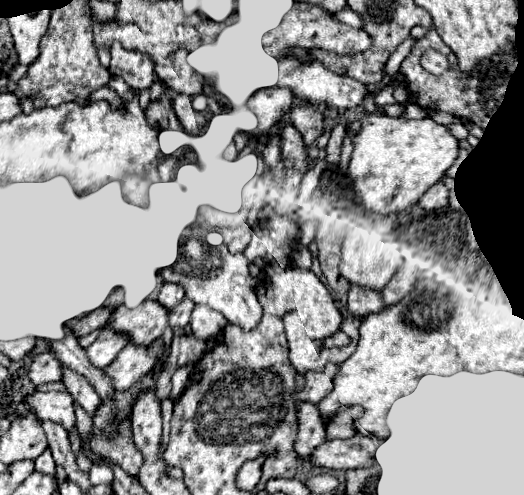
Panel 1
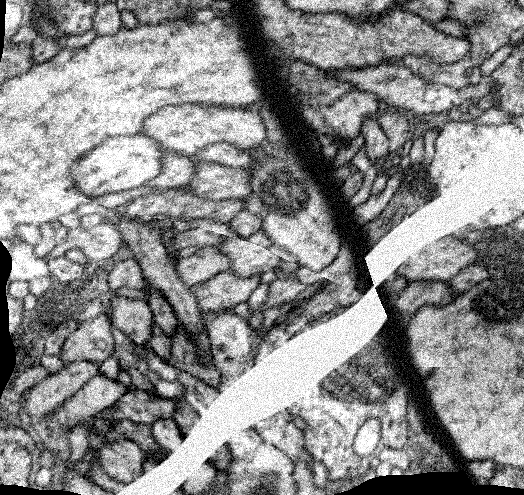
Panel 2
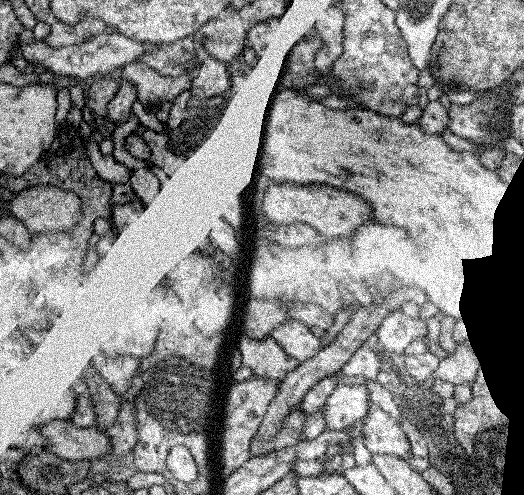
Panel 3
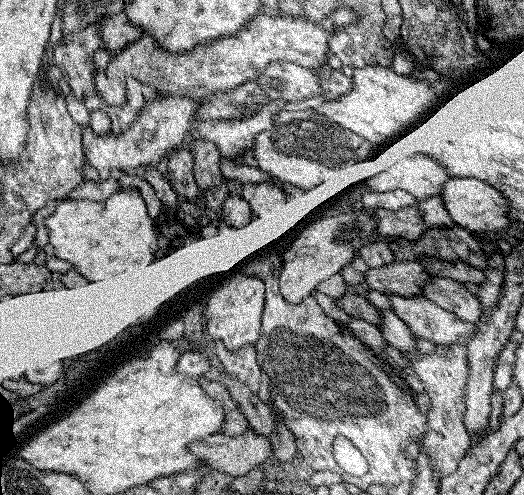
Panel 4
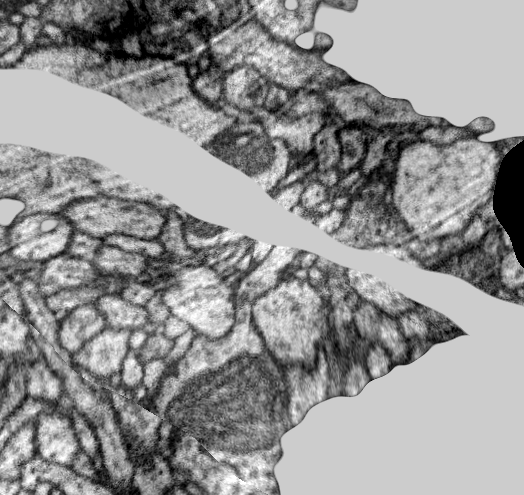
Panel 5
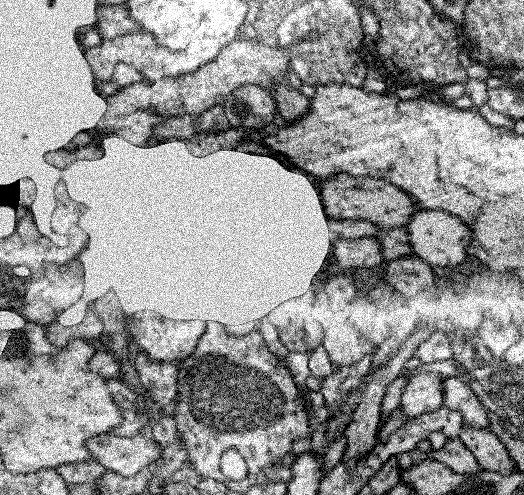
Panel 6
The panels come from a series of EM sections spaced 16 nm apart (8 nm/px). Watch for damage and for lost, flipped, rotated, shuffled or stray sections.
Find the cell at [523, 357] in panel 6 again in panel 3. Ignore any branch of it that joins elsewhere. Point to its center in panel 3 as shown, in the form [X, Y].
[460, 369]

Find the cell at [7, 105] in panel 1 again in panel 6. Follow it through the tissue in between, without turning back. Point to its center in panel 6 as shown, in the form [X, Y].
[475, 90]

